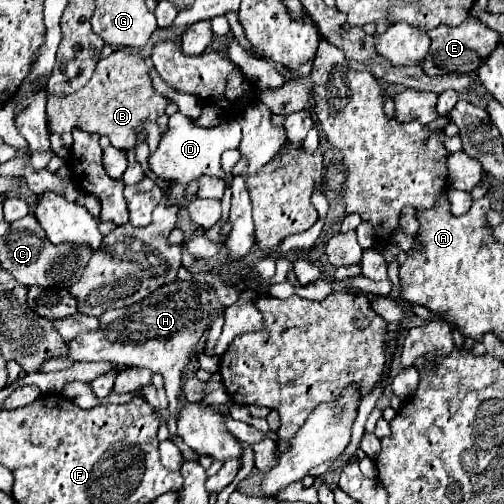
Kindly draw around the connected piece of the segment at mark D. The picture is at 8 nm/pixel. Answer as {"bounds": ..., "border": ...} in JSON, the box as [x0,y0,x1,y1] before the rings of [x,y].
{"bounds":[148,112,242,206],"border":[[[176,112],[176,114],[170,116],[168,132],[162,136],[158,150],[154,154],[150,154],[148,164],[150,164],[150,168],[156,176],[162,176],[166,180],[176,182],[176,186],[172,186],[168,190],[170,192],[170,202],[176,202],[178,206],[184,206],[186,198],[182,196],[182,186],[192,182],[192,180],[198,180],[202,174],[222,178],[220,154],[228,148],[238,148],[240,138],[242,138],[242,132],[240,132],[240,124],[236,120],[224,120],[220,126],[200,128],[200,126],[194,126],[188,120],[188,116],[184,116],[182,112]]]}

